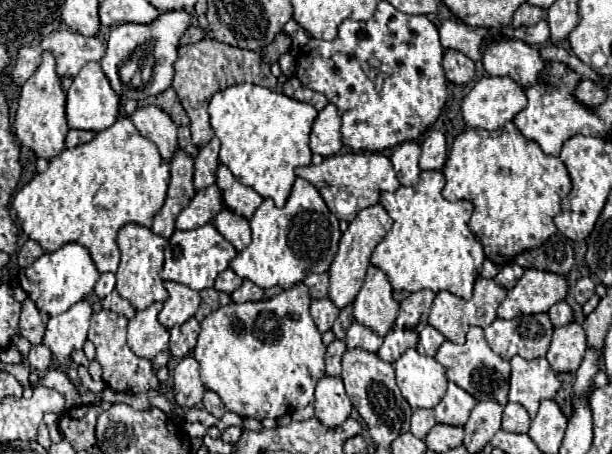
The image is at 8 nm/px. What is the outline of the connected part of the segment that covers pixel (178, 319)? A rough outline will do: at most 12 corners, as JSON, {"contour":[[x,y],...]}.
{"contour":[[165,281],[169,299],[159,323],[171,329],[195,315],[201,297],[175,281]]}

